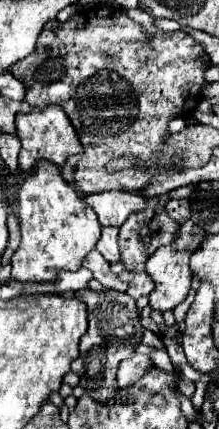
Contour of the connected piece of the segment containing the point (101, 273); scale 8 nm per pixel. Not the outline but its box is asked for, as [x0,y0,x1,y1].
[83,250,129,292]

